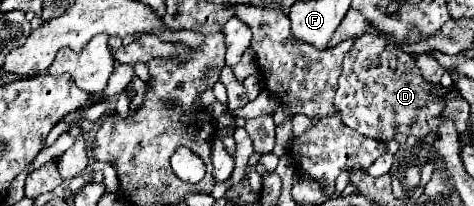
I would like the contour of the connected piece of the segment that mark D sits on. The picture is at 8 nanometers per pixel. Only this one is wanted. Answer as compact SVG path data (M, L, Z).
M375 31L375 33L363 33L361 37L357 37L353 49L345 55L335 103L337 103L337 109L341 111L347 127L351 127L371 139L383 139L383 141L395 139L397 143L405 143L409 135L415 135L421 139L421 137L429 135L429 131L439 127L439 119L445 109L445 97L437 95L437 87L439 85L429 83L421 77L421 71L413 63L411 55L401 51L399 45L391 37Z

